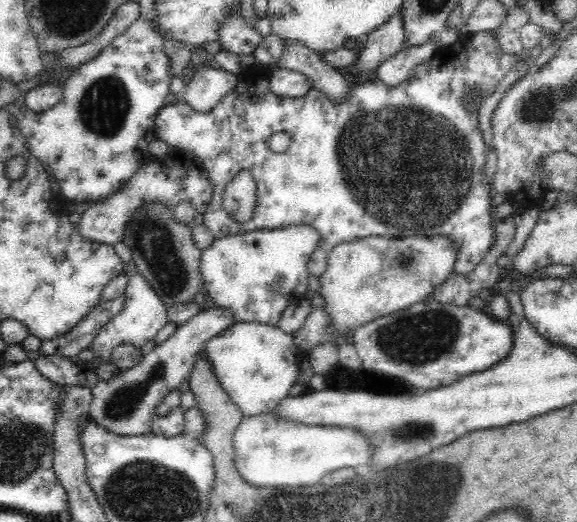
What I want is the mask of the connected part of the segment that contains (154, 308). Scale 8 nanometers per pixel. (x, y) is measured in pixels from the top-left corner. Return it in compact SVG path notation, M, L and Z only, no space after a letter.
M140 273L129 276L127 283L122 310L116 316L110 318L100 328L100 332L92 338L92 342L88 344L88 349L93 352L96 359L100 358L102 360L102 364L111 362L113 348L120 345L132 345L134 349L140 349L150 340L153 340L158 331L169 323L166 319L167 306Z

